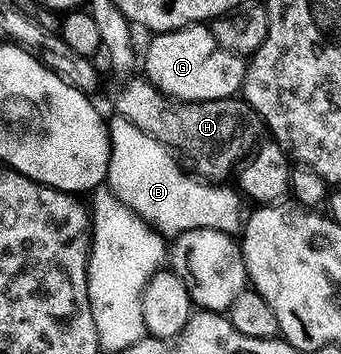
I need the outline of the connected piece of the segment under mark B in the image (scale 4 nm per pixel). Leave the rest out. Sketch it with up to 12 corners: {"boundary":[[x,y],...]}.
{"boundary":[[121,115],[106,187],[165,237],[241,234],[239,190]]}

